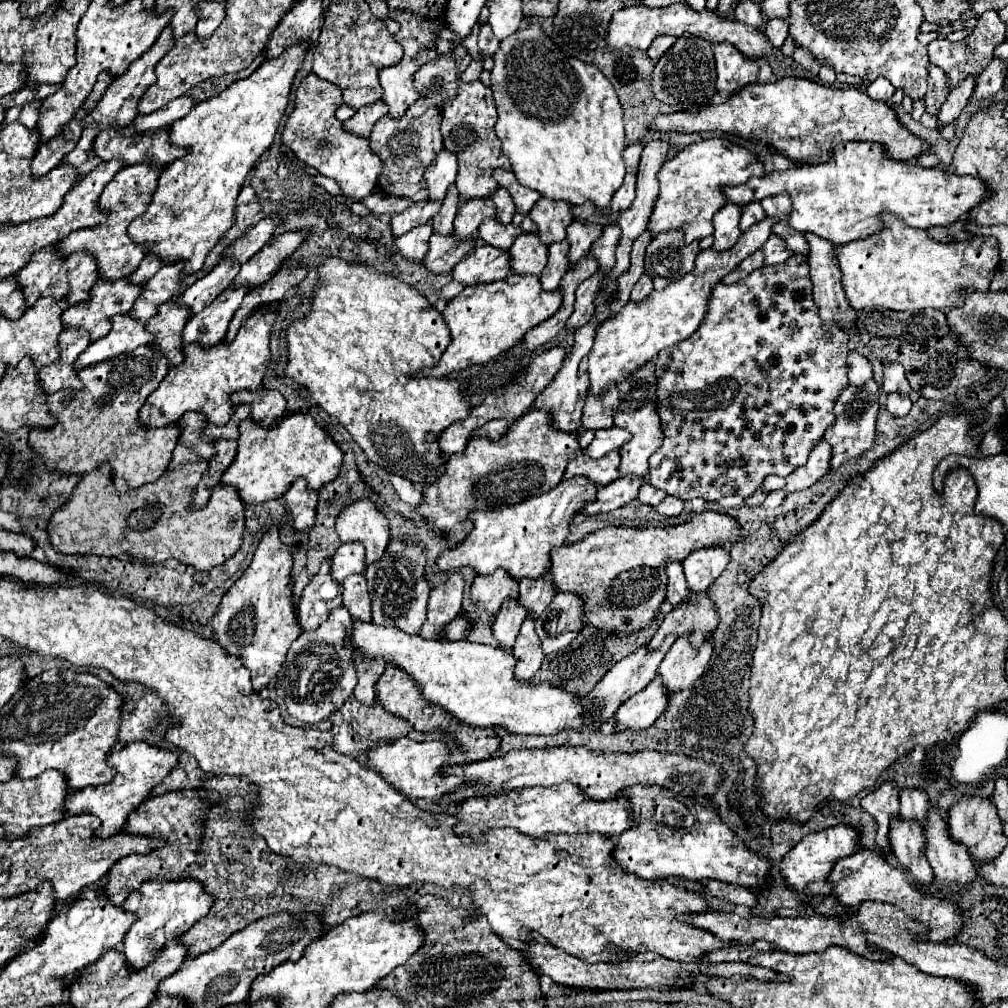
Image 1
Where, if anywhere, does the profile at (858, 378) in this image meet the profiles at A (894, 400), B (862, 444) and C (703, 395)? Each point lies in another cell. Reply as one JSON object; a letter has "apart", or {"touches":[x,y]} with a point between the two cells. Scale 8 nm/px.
{"A":"apart","B":{"touches":[861,385]},"C":{"touches":[846,368]}}

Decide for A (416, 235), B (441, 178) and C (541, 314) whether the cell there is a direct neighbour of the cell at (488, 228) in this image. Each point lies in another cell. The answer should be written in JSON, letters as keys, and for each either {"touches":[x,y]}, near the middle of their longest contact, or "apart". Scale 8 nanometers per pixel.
{"A":"apart","B":"apart","C":"apart"}

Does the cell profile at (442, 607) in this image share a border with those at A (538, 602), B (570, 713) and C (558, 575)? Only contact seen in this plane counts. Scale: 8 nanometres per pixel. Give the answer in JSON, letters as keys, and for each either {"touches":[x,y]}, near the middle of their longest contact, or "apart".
{"A":"apart","B":{"touches":[429,639]},"C":"apart"}

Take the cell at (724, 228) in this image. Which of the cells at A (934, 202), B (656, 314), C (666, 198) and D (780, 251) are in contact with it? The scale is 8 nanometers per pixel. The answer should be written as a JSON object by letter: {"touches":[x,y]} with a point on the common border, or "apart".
{"A":{"touches":[735,205]},"B":{"touches":[728,248]},"C":{"touches":[713,217]},"D":"apart"}

